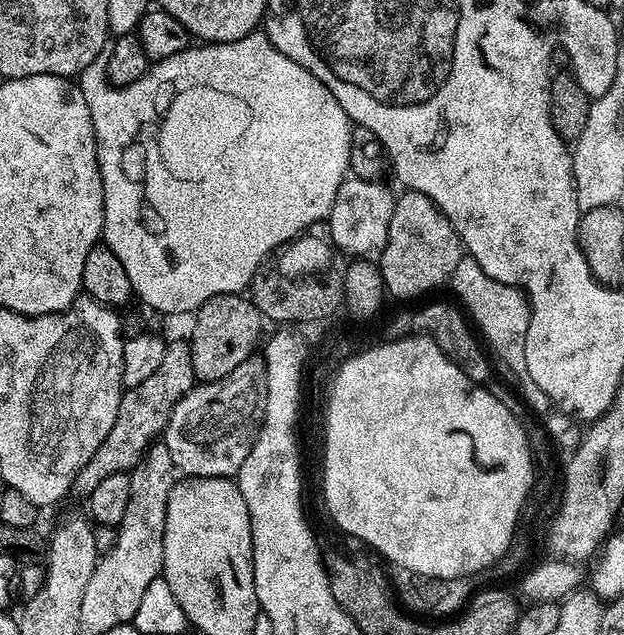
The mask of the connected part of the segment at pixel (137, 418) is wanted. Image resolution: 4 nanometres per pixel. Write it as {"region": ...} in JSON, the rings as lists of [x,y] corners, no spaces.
{"region":[[[169,340],[162,351],[162,363],[154,375],[149,375],[138,387],[124,389],[118,403],[118,419],[114,419],[114,427],[110,427],[110,435],[102,439],[102,447],[90,455],[90,463],[78,471],[78,475],[72,481],[70,490],[74,498],[86,499],[106,475],[115,473],[131,474],[137,463],[144,457],[157,438],[163,434],[172,414],[172,408],[180,402],[185,395],[195,389],[198,382],[194,375],[194,359],[192,358],[192,346],[187,340]]]}

